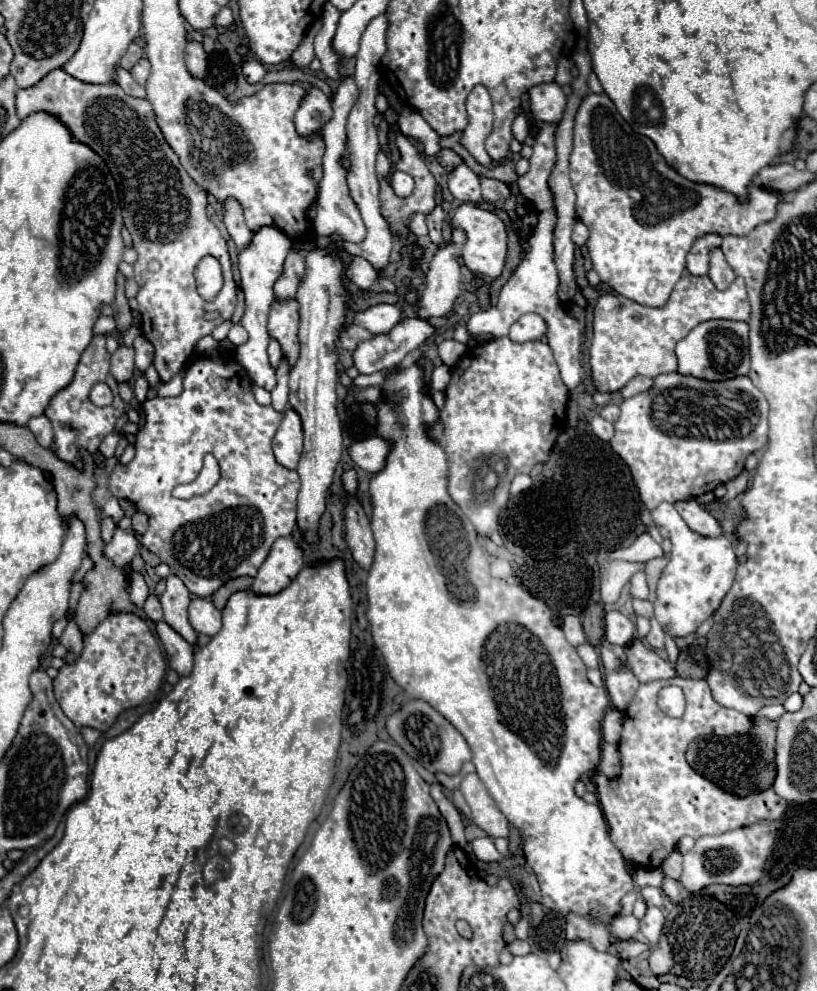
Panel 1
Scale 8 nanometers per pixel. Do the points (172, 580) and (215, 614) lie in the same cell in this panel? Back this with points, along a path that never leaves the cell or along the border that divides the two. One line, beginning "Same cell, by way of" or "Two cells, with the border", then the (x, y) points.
Two cells, with the border (192, 596), (188, 608), (188, 618), (191, 627), (193, 627), (193, 629), (195, 629), (195, 631), (198, 634)

